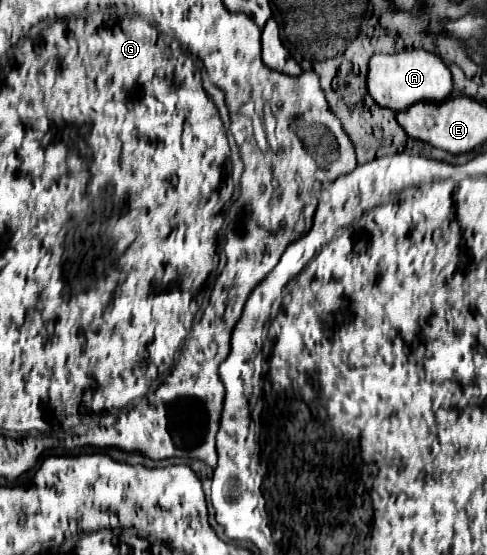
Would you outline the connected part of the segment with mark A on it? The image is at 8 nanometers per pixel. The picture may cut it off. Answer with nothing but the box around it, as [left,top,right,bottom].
[367,51,453,111]

